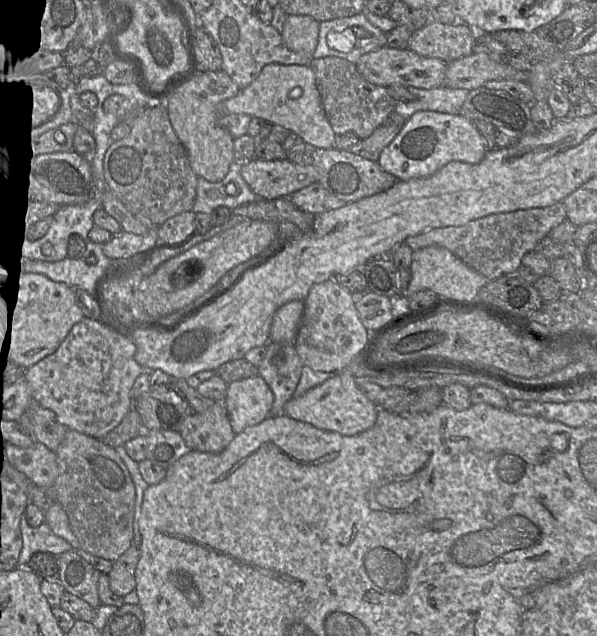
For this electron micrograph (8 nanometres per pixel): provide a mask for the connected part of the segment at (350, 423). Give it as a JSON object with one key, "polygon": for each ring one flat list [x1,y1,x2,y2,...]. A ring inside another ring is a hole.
{"polygon":[[348,365,341,373,311,388,300,397,291,398,285,404,283,414,321,430,337,432,344,436,355,436,374,426,378,408,361,392]]}

